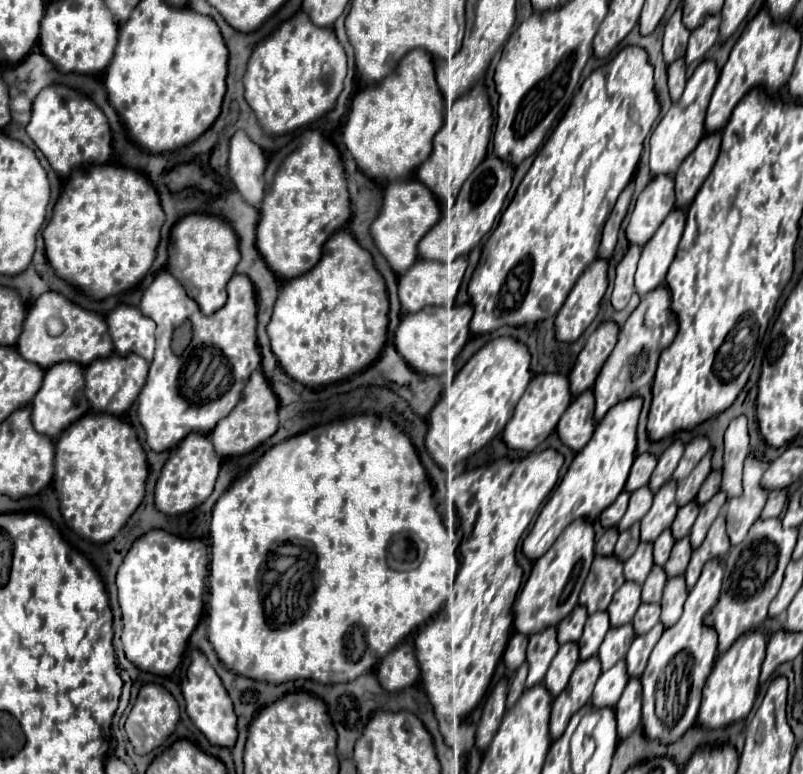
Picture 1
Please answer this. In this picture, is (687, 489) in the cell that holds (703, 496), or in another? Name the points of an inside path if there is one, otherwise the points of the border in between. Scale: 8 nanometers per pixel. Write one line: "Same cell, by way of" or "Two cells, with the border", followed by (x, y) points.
Two cells, with the border (696, 499), (700, 486), (704, 483), (704, 480), (708, 477), (708, 474), (713, 469)

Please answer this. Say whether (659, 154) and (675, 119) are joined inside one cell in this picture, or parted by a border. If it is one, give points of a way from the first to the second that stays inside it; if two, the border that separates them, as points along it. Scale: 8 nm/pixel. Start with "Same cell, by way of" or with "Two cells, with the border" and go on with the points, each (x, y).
Same cell, by way of (662, 143)

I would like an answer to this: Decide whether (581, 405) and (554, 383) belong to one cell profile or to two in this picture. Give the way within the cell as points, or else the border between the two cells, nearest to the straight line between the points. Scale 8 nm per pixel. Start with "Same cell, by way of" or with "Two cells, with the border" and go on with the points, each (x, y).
Two cells, with the border (555, 431), (557, 425), (559, 424), (560, 418), (564, 415), (564, 412), (567, 411), (568, 406), (572, 403), (573, 397)

